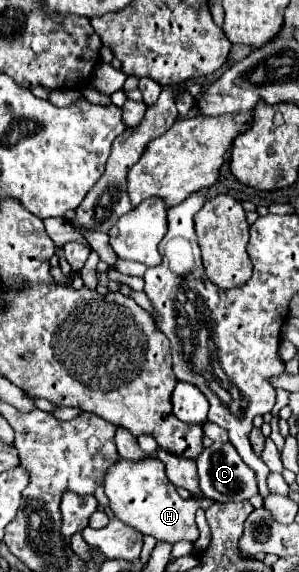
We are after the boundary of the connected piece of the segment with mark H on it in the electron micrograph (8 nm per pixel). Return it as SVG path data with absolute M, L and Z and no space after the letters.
M120 458L108 468L108 478L104 480L104 492L110 500L110 510L118 520L132 526L142 534L150 534L162 542L178 540L198 540L198 526L194 522L194 512L200 508L196 500L184 500L172 482L168 482L164 464L158 458L142 458L140 462L128 462Z

